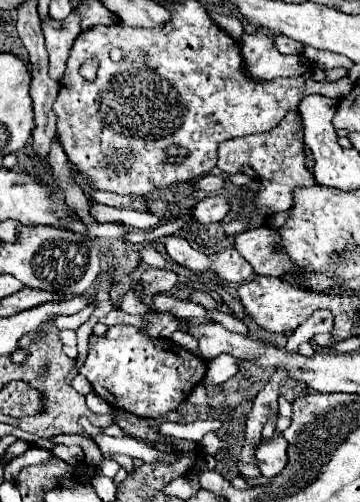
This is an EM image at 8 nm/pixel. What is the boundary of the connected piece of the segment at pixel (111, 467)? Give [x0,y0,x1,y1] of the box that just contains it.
[98,459,120,479]

